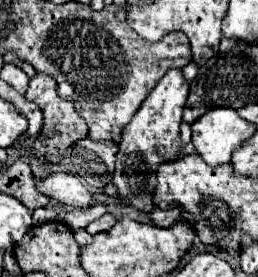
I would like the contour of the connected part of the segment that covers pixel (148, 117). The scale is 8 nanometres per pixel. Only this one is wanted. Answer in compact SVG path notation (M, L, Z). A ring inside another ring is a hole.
M180 68L168 70L146 96L130 124L124 126L116 154L116 170L112 174L112 184L120 192L120 202L150 212L154 194L154 168L166 160L176 160L180 154L180 122L188 88L190 86Z

